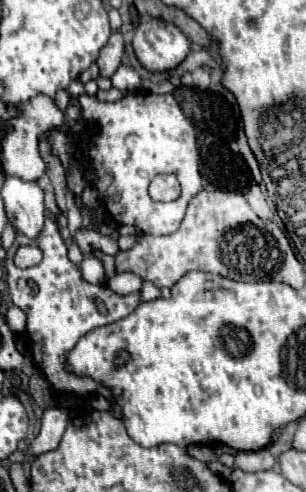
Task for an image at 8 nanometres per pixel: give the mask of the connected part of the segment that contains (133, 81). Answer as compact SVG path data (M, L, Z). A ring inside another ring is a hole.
M124 65L118 67L118 71L110 77L110 81L112 81L112 85L114 85L116 89L120 89L124 95L132 95L132 93L140 91L140 87L142 87L140 77L138 77L132 69L128 69L128 67L124 67Z

